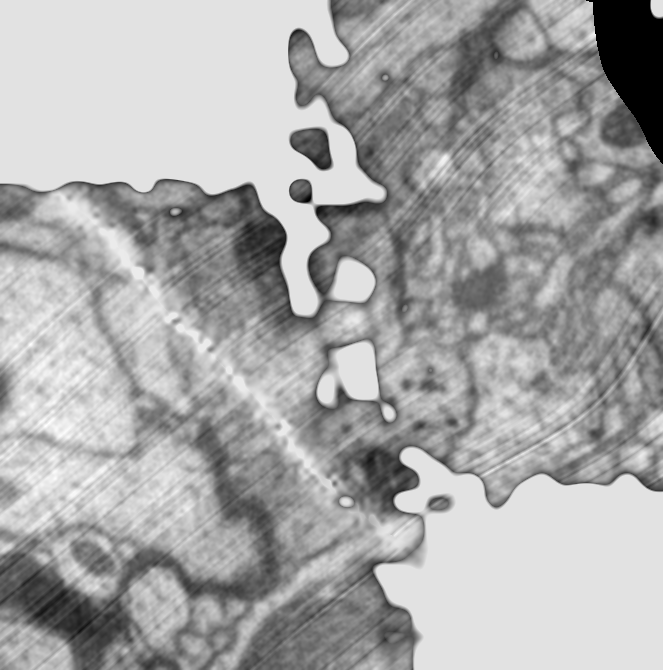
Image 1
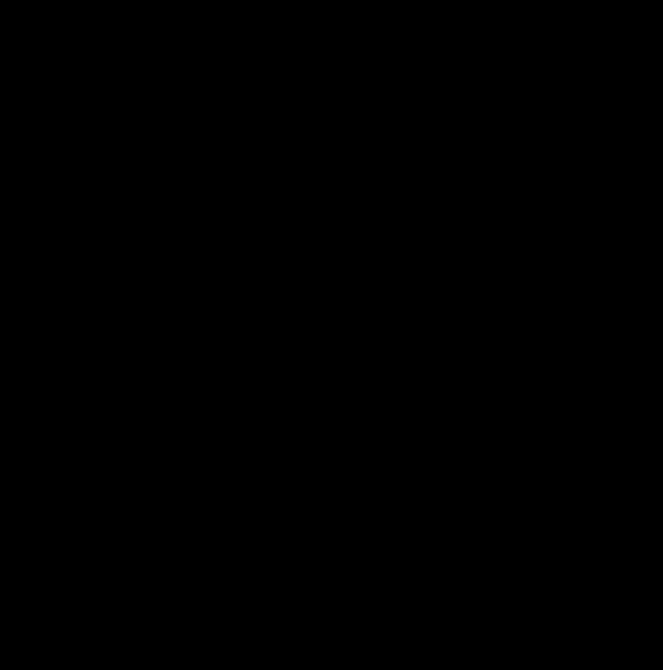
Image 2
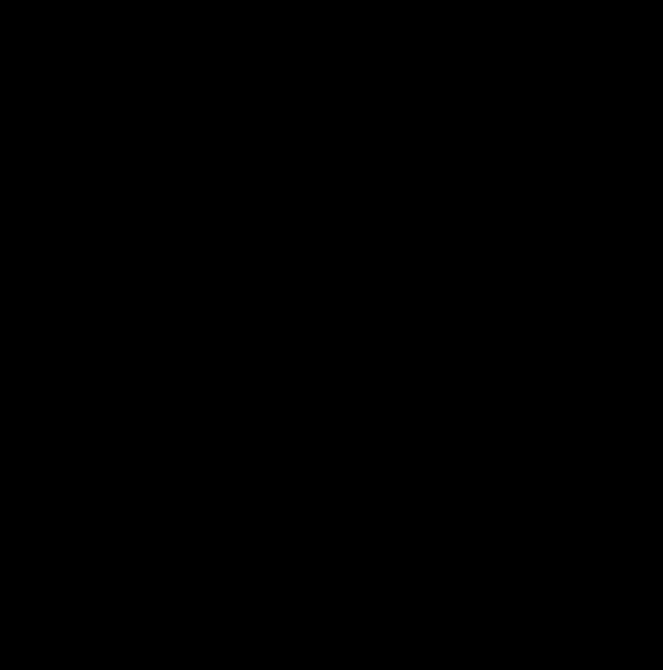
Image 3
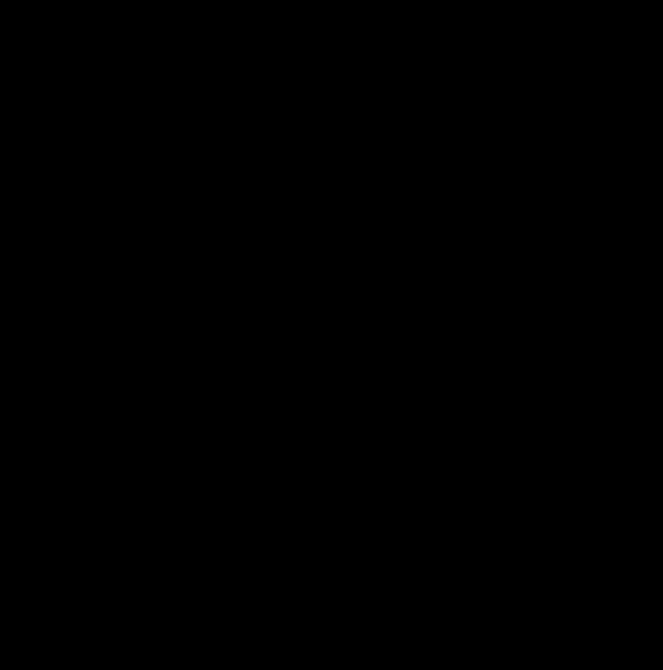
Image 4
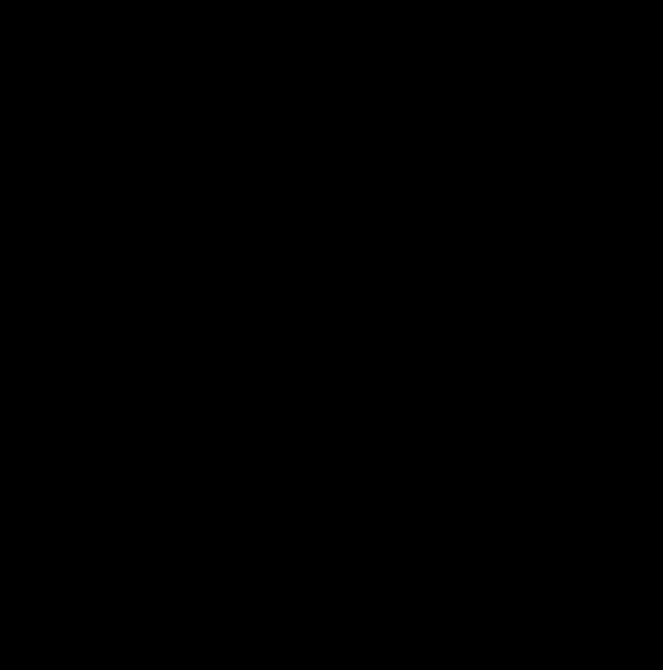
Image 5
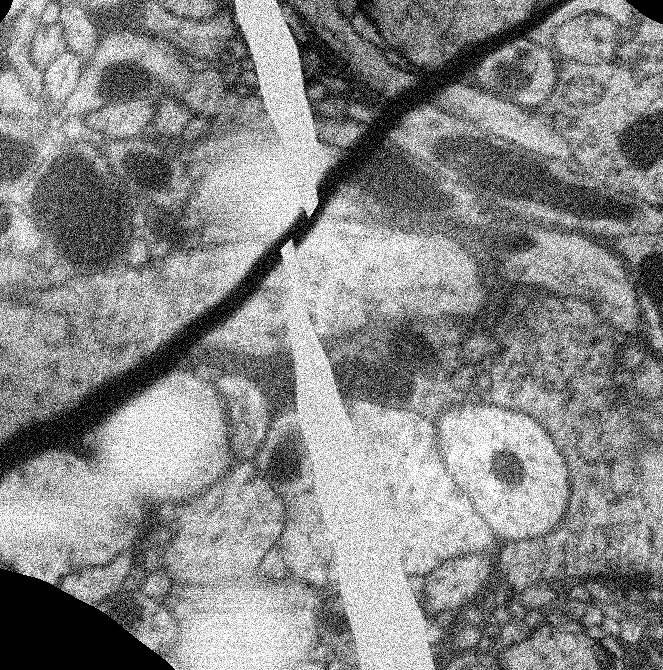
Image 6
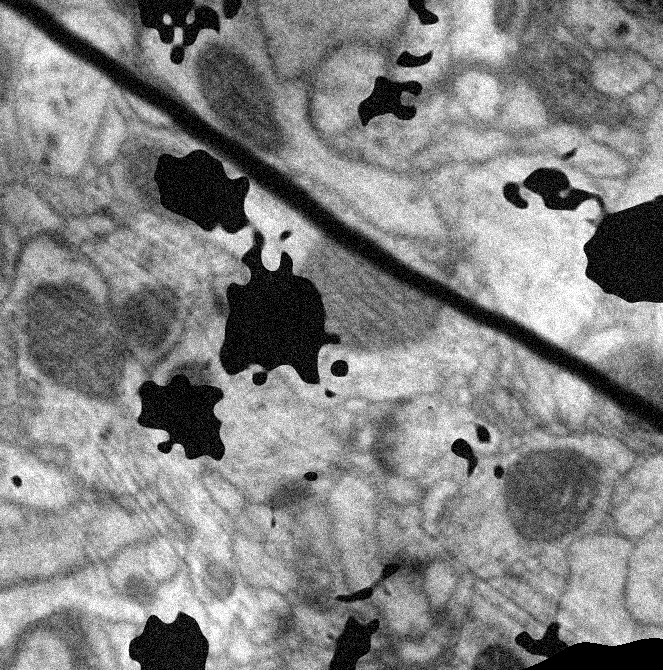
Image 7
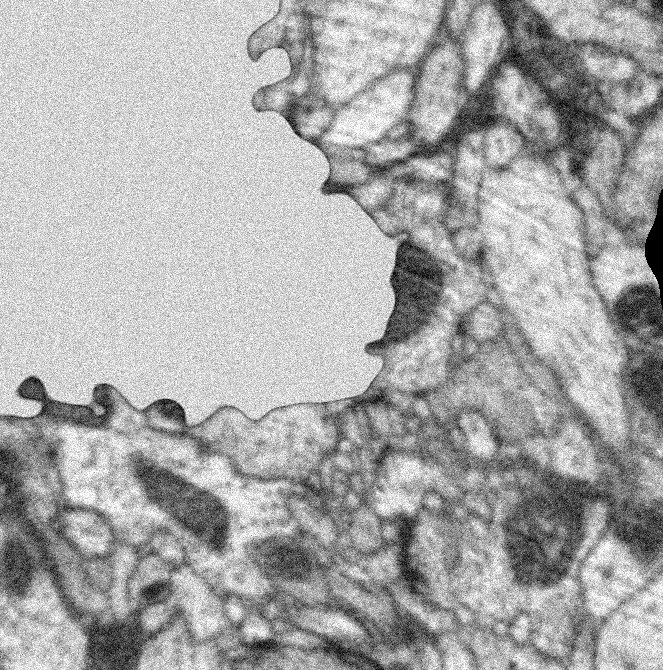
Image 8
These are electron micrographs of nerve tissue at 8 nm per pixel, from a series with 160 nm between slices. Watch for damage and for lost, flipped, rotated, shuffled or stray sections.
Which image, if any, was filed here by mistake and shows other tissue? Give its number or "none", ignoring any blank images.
6

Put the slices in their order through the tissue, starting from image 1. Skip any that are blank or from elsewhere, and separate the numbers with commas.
1, 8, 7

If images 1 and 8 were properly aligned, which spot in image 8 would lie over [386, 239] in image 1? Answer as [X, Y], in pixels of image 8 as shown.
[413, 381]

